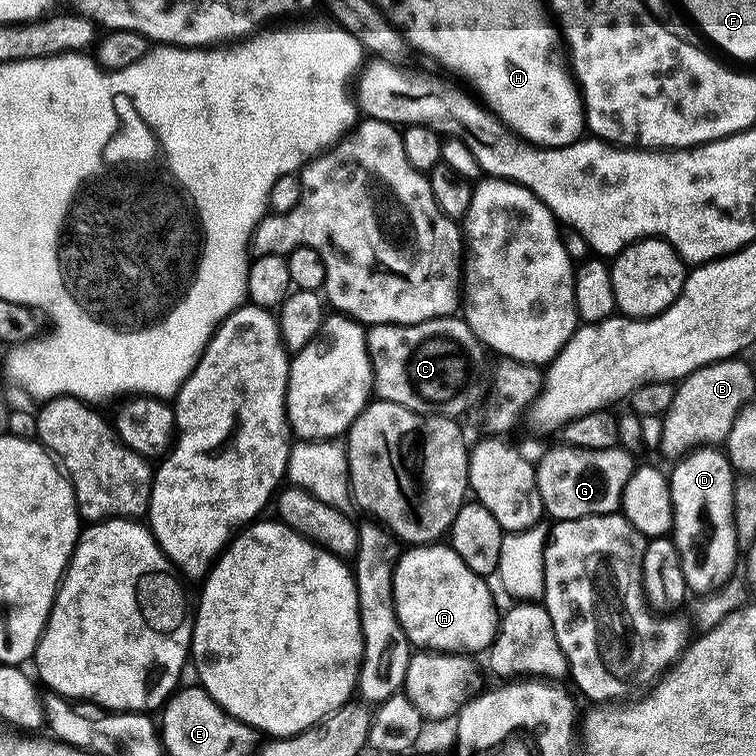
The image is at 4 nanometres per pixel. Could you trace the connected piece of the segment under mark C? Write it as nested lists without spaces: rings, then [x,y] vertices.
[[[459,315],[417,324],[373,324],[367,333],[372,382],[379,399],[398,402],[398,406],[423,416],[460,418],[489,391],[490,372],[484,369],[486,349]]]

